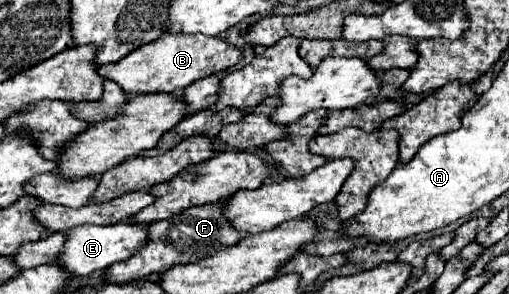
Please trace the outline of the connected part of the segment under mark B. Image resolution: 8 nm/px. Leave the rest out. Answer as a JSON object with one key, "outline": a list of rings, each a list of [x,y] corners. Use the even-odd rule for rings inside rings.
{"outline":[[[167,31],[163,37],[159,37],[159,41],[151,41],[151,45],[129,53],[127,57],[123,57],[123,61],[103,65],[101,75],[119,83],[127,93],[173,93],[177,89],[189,87],[197,79],[233,67],[239,59],[241,49],[237,49],[223,37],[207,37],[201,33],[185,35]]]}

